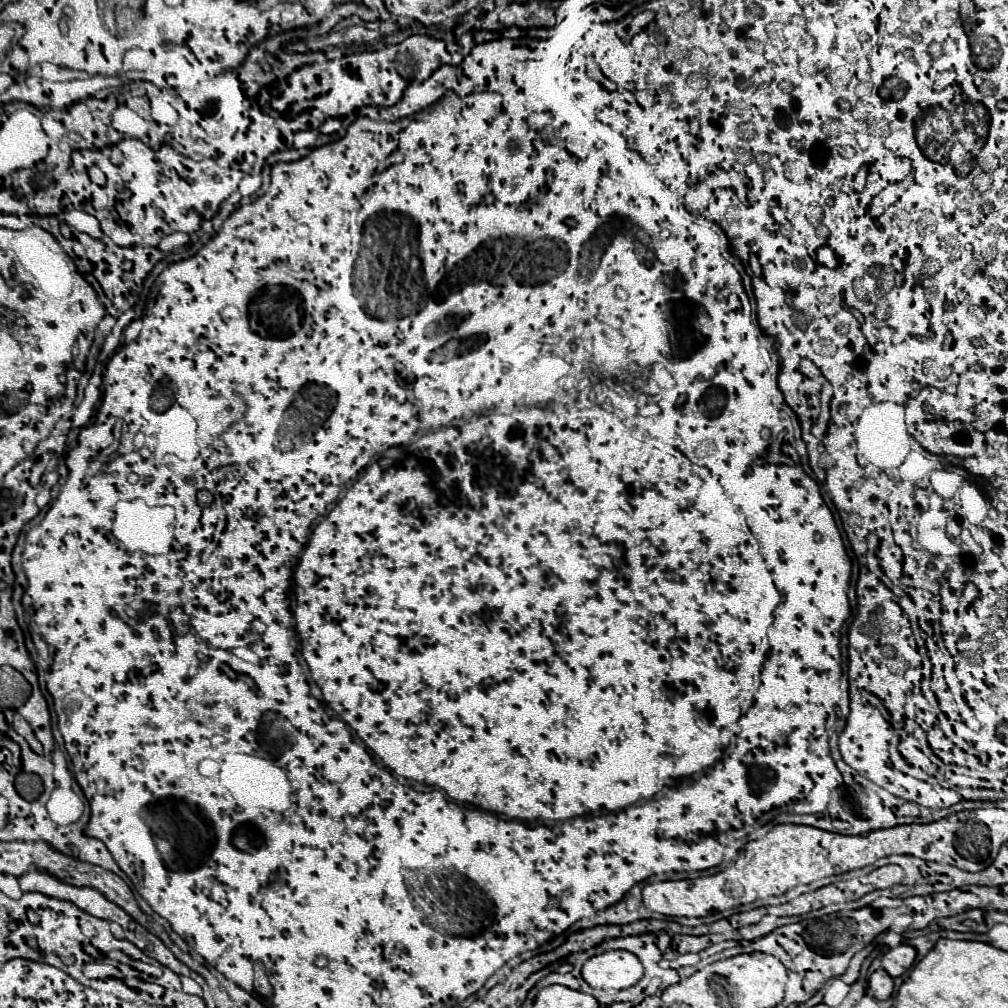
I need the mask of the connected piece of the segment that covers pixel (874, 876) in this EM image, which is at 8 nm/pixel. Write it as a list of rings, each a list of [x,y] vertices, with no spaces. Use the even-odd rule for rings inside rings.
[[[888,864],[888,866],[872,870],[864,878],[866,878],[864,882],[868,884],[868,890],[872,888],[872,884],[874,884],[874,888],[892,888],[904,880],[904,870],[896,864]]]

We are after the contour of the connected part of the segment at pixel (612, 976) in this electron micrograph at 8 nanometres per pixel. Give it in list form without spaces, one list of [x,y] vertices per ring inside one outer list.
[[[610,950],[592,956],[582,966],[582,978],[592,988],[602,990],[624,990],[642,978],[642,962],[638,956],[626,950]]]

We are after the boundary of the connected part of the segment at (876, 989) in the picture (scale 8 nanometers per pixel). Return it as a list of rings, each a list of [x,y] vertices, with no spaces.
[[[882,968],[870,974],[868,984],[870,984],[870,994],[872,994],[874,998],[878,998],[878,1000],[886,1000],[886,998],[890,998],[892,992],[894,992],[894,980],[892,980],[890,974],[888,974],[886,970],[882,970]]]

